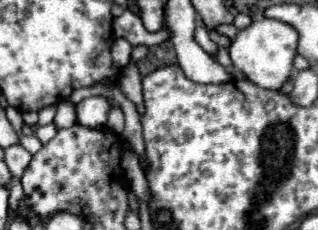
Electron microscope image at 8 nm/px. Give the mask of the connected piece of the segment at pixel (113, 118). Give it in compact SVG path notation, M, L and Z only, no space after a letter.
M112 104L112 110L108 114L108 122L106 128L110 128L112 132L120 134L124 130L124 112L118 108L118 104Z

